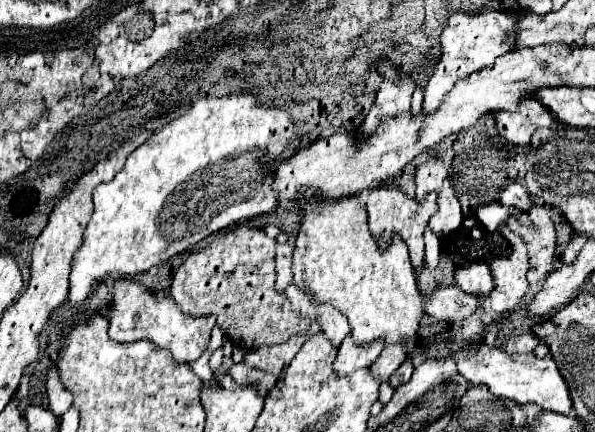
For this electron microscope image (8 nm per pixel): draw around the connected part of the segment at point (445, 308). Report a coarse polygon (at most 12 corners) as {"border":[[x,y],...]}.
{"border":[[439,286],[423,310],[461,326],[483,304],[459,286]]}

